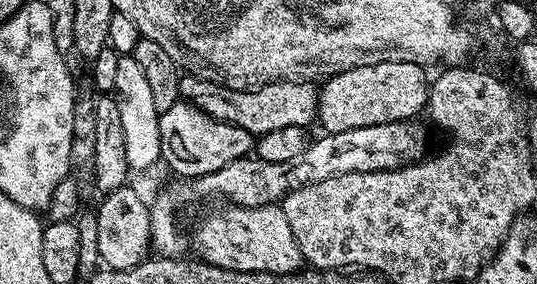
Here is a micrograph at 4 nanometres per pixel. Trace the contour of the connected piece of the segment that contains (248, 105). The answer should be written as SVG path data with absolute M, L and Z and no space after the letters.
M185 74L179 82L179 97L184 103L193 104L211 118L227 122L231 126L239 126L256 138L271 134L271 130L284 130L286 126L308 129L309 123L312 125L316 121L318 89L309 84L312 83L305 78L288 78L272 80L270 84L258 88L235 90L207 78Z

